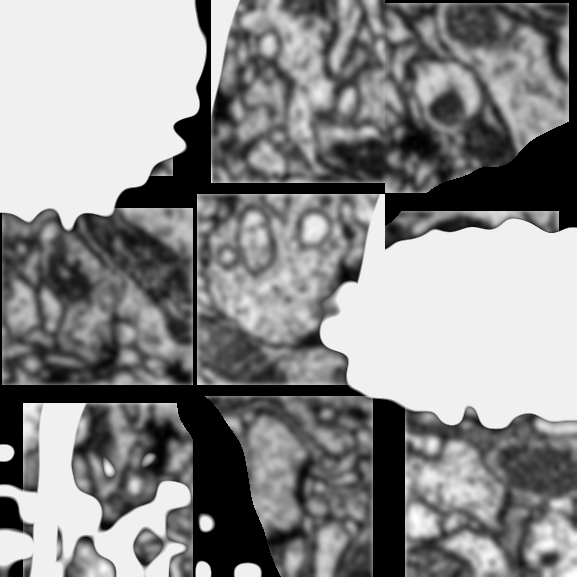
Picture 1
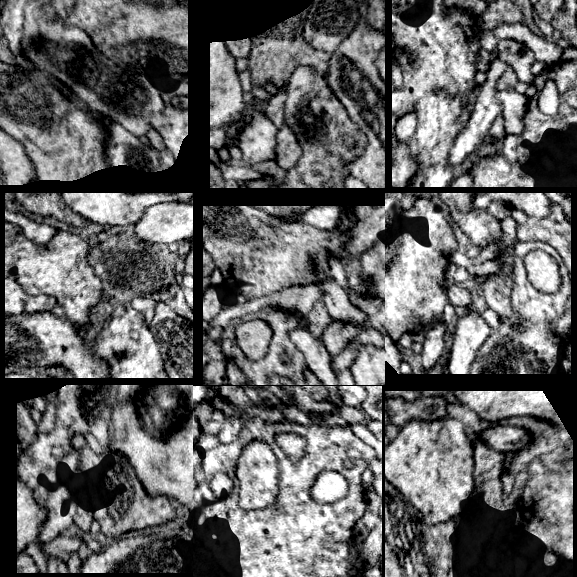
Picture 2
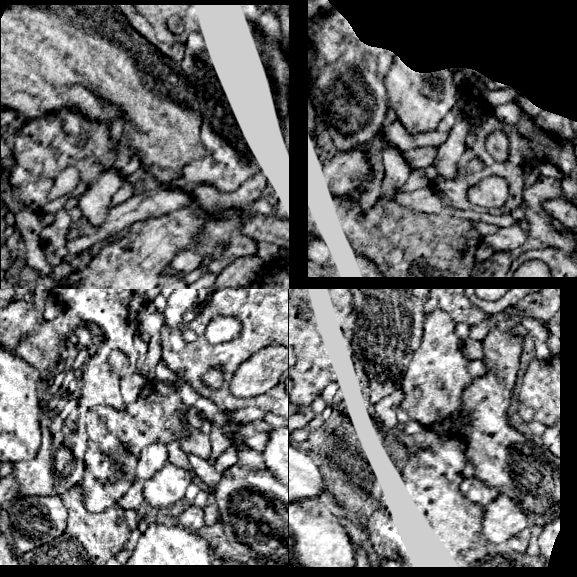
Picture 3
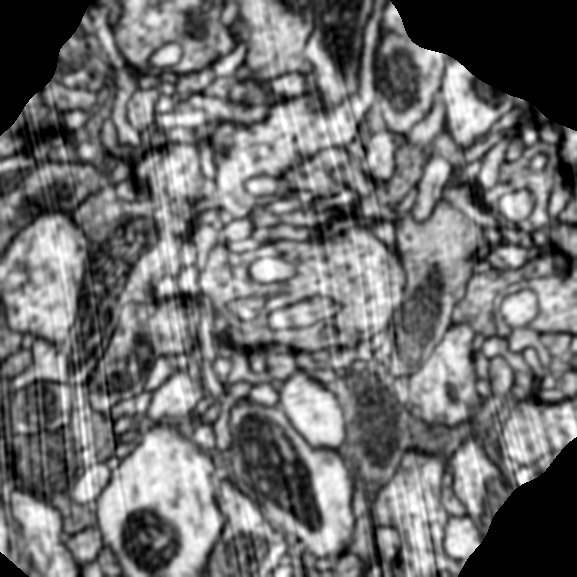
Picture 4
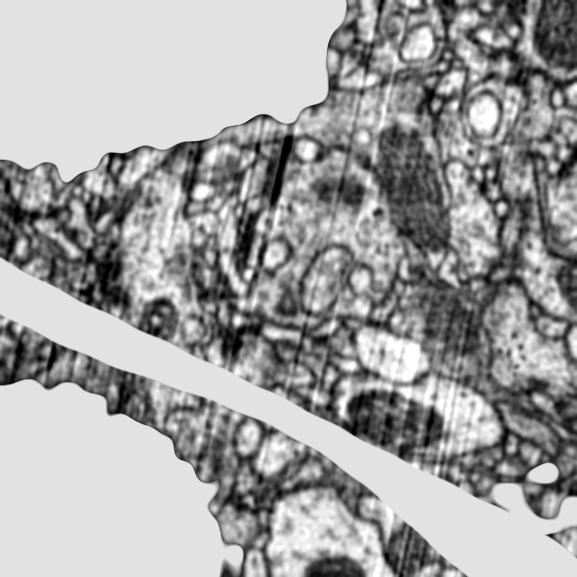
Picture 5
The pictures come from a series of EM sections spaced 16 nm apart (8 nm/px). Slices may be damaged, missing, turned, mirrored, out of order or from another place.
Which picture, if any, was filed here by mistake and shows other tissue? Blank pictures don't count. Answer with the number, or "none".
none

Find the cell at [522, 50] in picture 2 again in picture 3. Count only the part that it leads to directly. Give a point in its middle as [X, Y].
[53, 239]

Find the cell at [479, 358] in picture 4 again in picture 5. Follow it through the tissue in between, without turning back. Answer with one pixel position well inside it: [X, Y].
[493, 191]

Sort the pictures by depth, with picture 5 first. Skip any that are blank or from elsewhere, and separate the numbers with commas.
5, 3, 2, 1, 4

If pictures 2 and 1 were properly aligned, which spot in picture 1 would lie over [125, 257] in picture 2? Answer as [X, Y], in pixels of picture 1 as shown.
[528, 457]

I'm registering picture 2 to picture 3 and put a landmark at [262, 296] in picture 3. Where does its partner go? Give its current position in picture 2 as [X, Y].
[328, 534]

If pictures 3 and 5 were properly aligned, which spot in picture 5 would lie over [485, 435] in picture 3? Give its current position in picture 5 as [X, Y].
[535, 273]

